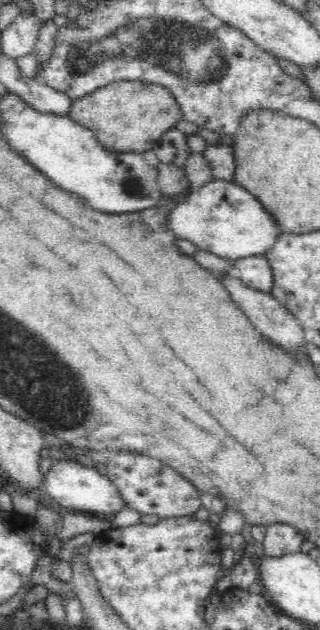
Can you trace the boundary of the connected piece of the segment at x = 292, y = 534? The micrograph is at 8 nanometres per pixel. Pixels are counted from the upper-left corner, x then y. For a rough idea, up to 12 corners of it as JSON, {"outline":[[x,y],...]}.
{"outline":[[286,523],[266,526],[263,554],[298,553],[304,537]]}

